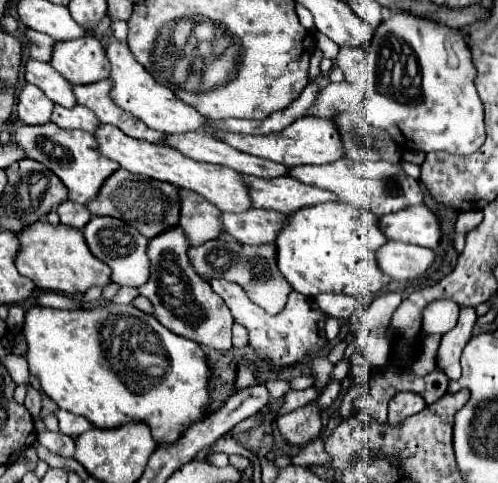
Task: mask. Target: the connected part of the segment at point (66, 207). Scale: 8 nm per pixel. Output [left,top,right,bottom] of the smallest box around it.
[57,201,91,229]

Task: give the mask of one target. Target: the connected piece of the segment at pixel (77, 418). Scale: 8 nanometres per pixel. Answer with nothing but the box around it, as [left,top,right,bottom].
[57,411,91,435]

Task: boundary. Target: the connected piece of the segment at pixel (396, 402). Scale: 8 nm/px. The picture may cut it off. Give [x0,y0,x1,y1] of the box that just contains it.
[389,393,425,425]

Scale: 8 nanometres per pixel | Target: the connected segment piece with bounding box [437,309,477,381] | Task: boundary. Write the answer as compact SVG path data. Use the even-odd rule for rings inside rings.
M461 309L457 327L451 329L451 333L441 337L441 343L439 343L439 349L437 349L437 365L453 381L457 381L461 377L459 357L461 357L461 349L471 339L471 331L475 327L475 319L477 319L475 309Z

